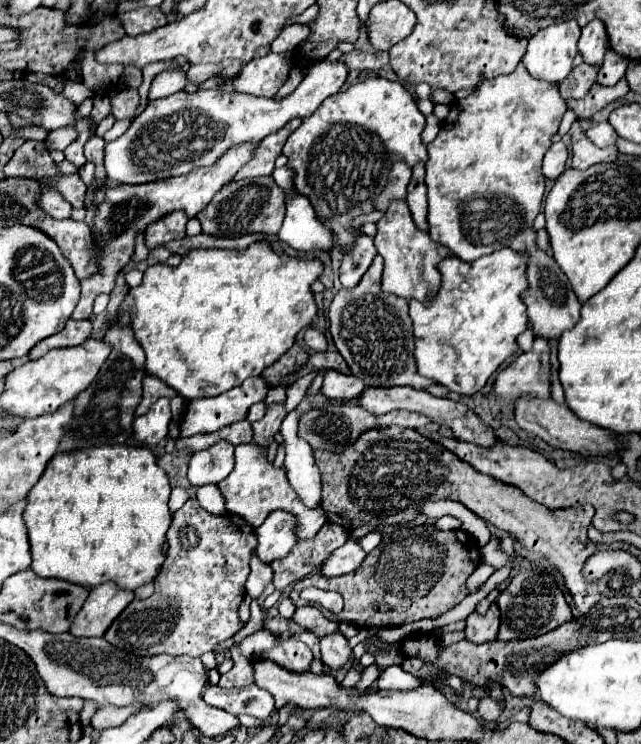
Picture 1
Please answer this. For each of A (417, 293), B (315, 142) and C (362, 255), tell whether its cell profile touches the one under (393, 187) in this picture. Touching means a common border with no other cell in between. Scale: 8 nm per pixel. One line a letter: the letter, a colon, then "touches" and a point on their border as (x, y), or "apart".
A: touches (393, 199)
B: touches (386, 180)
C: apart

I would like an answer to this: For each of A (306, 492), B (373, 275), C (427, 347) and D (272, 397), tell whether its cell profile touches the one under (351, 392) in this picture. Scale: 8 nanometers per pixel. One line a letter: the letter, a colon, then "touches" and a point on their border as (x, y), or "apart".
A: touches (325, 395)
B: touches (360, 379)
C: apart
D: apart

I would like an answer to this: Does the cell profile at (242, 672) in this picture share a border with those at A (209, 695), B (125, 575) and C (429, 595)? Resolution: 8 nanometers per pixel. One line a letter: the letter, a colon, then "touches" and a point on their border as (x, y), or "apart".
A: touches (234, 686)
B: apart
C: apart

